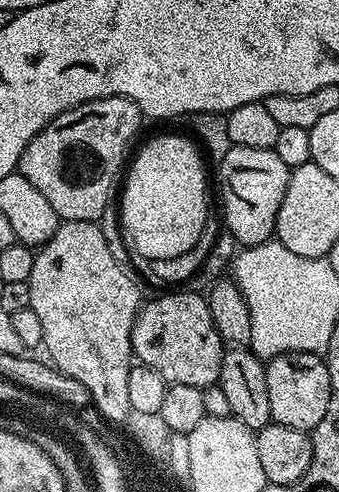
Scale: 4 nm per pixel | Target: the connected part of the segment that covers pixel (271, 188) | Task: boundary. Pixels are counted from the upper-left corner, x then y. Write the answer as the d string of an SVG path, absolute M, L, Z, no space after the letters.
M232 146L229 152L225 152L223 158L218 159L217 166L219 166L219 194L223 197L221 218L225 223L225 230L227 226L228 232L240 242L238 245L243 248L268 241L275 232L277 212L281 208L281 200L285 200L285 188L291 170L285 164L281 164L281 156L277 156L274 149L262 150L244 146Z

